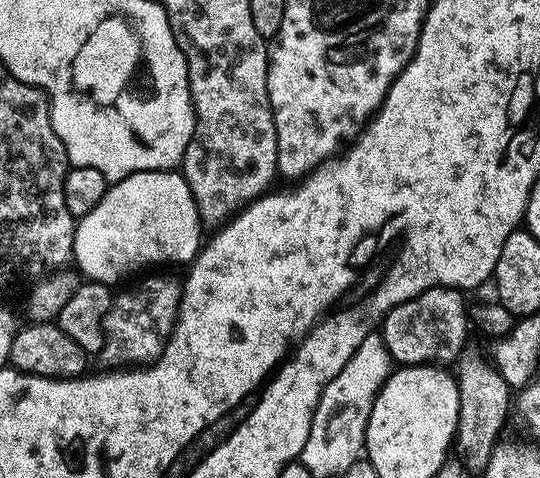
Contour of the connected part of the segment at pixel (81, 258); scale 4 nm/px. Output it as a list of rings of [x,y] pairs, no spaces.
[[[155,169],[154,171],[142,171],[141,173],[135,173],[134,175],[130,175],[126,179],[122,179],[121,181],[114,181],[109,184],[108,190],[106,191],[106,195],[102,197],[102,203],[98,203],[98,207],[94,207],[94,211],[90,211],[86,214],[86,216],[79,218],[76,222],[76,235],[75,235],[75,251],[73,253],[74,256],[74,265],[77,265],[78,268],[81,269],[85,274],[83,275],[87,280],[90,281],[101,281],[102,284],[112,287],[115,286],[115,281],[120,281],[123,277],[128,277],[131,273],[139,274],[141,271],[139,269],[144,269],[147,265],[181,265],[181,267],[187,266],[189,263],[195,261],[197,253],[200,252],[202,248],[202,236],[200,237],[200,229],[202,230],[202,222],[200,220],[200,212],[198,211],[198,207],[194,201],[194,195],[188,184],[186,183],[186,179],[184,178],[183,172],[180,171],[165,171],[163,169]]]

